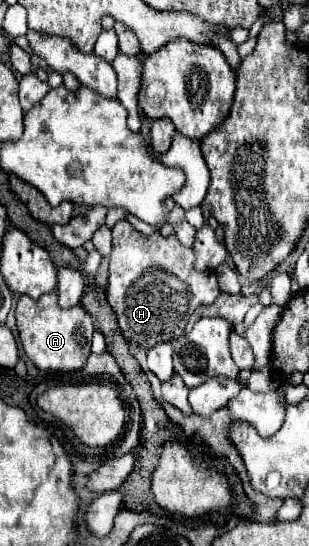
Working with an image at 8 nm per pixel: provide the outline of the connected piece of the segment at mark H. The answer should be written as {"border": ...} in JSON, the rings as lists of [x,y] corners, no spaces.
{"border":[[[120,220],[112,228],[112,242],[114,242],[114,248],[110,254],[110,278],[108,278],[106,298],[118,316],[118,326],[126,336],[126,340],[136,342],[142,348],[152,348],[154,344],[170,342],[178,338],[184,332],[184,326],[192,316],[192,312],[202,304],[212,304],[220,294],[216,274],[196,272],[192,266],[194,264],[192,248],[182,248],[176,236],[164,238],[158,232],[144,236],[142,232],[134,230],[132,224],[128,224],[126,220]]]}

